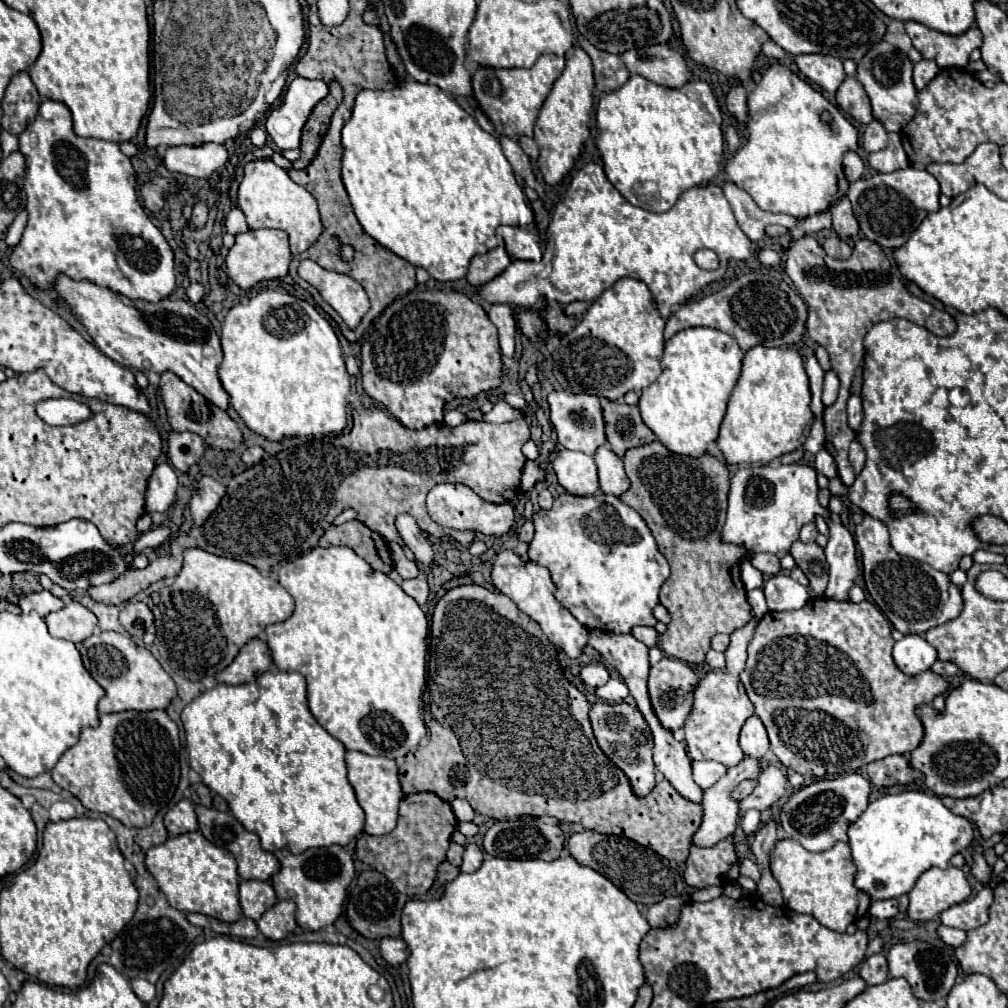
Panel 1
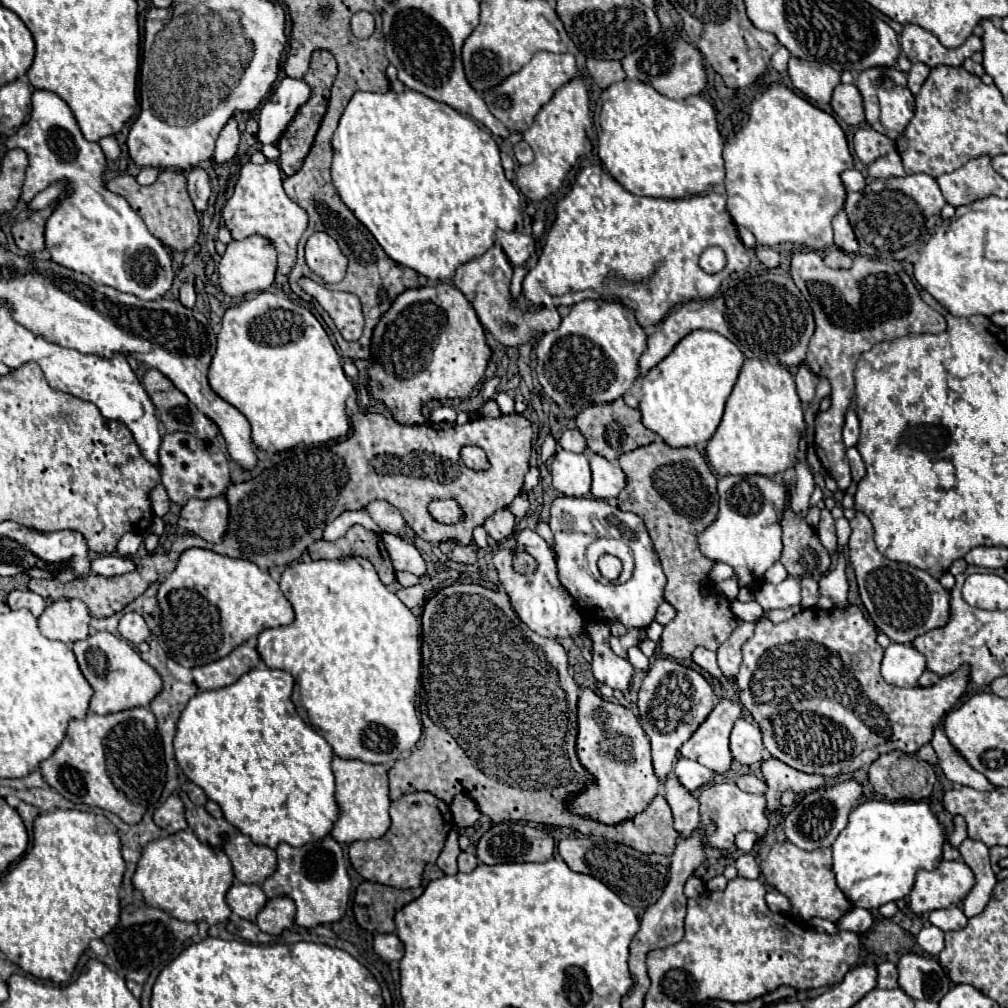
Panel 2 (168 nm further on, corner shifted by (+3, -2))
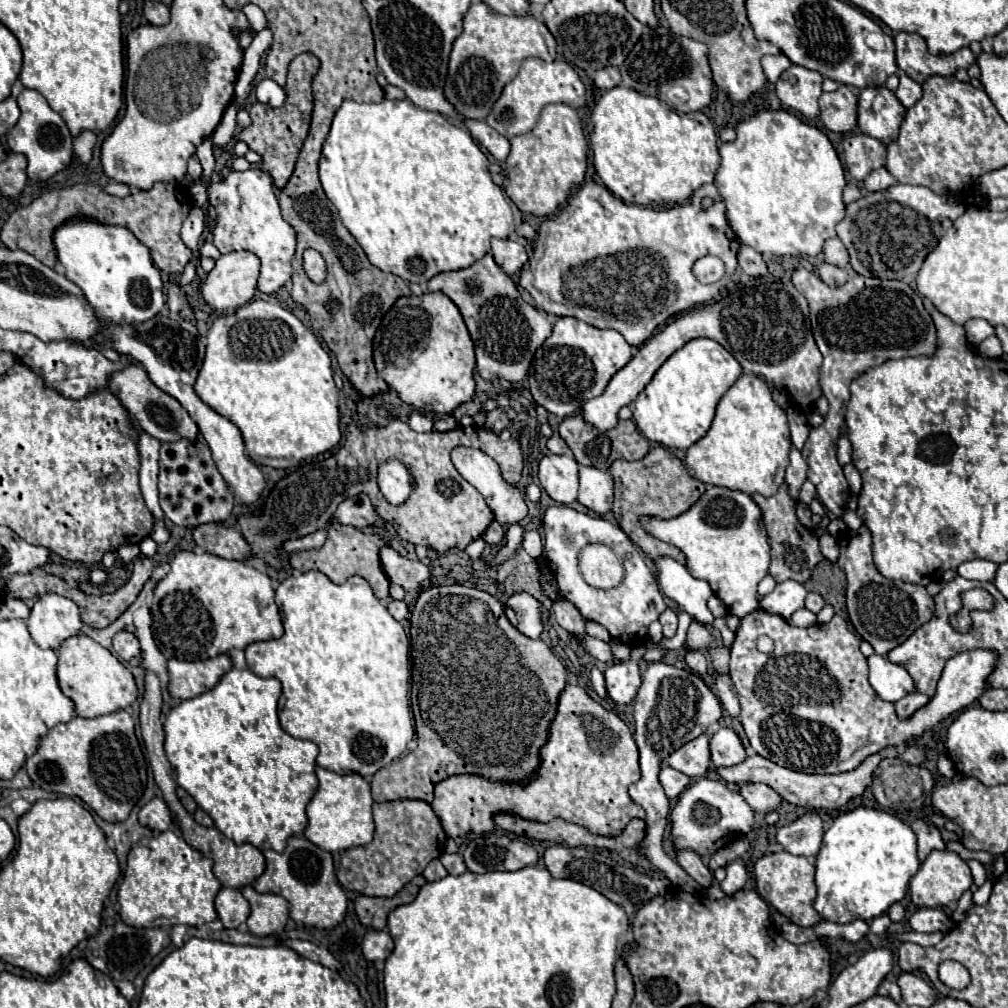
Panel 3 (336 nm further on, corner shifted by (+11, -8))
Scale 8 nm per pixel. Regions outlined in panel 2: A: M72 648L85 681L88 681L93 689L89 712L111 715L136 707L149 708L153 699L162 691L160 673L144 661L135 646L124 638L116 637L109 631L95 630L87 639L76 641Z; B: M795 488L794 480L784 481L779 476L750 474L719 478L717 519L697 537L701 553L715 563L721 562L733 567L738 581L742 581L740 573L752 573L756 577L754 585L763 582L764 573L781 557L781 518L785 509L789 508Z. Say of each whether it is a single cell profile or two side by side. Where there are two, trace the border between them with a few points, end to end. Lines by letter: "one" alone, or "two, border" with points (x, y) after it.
A: one
B: one

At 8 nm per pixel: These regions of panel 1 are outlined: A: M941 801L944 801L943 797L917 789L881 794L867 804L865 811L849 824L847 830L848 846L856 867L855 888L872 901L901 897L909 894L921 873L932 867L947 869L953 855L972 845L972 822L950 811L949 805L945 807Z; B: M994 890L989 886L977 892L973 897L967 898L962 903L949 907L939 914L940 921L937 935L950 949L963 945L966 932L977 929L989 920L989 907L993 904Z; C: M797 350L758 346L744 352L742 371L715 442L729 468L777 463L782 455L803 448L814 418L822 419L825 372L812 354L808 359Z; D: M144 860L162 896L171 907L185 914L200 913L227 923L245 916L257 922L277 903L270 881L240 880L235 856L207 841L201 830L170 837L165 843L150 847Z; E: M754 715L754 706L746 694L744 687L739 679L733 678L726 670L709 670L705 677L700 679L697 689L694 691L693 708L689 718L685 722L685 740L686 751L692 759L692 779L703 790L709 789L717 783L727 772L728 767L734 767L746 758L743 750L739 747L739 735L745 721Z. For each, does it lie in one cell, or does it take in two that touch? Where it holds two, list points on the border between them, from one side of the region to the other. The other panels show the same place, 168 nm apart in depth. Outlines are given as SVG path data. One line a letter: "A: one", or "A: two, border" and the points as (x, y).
A: one
B: two, border (940, 925), (961, 928), (965, 932)
C: two, border (805, 357), (803, 366), (808, 378), (809, 406), (814, 417)
D: two, border (240, 880), (237, 890), (242, 915)
E: two, border (692, 760), (709, 759), (720, 762), (727, 767)

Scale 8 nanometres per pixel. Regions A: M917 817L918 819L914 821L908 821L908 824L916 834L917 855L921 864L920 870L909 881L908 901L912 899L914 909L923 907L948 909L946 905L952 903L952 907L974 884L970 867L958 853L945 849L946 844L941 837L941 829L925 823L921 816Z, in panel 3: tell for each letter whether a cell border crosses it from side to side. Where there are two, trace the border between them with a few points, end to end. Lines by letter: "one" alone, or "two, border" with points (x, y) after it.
A: two, border (944, 849), (932, 850), (921, 862)

